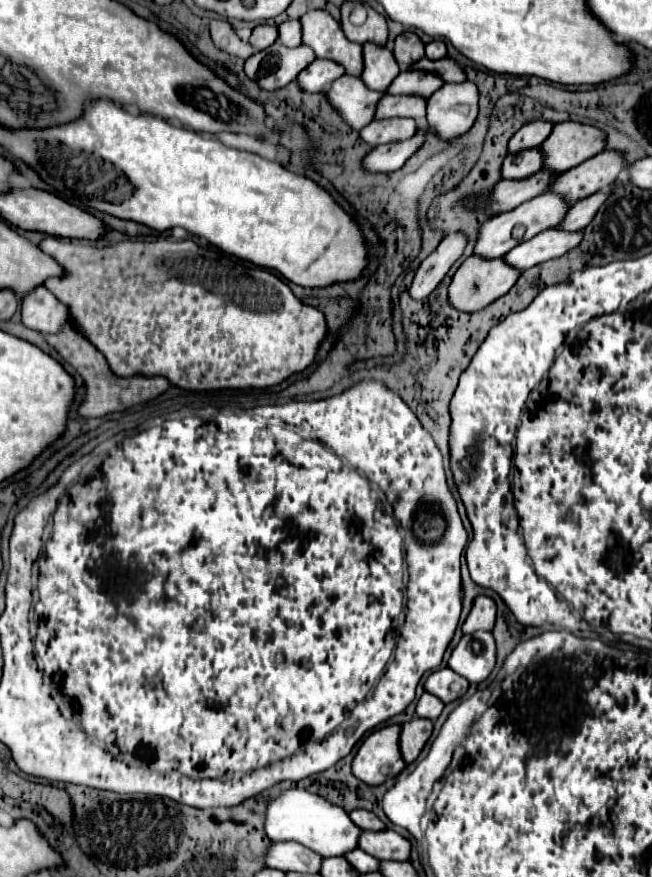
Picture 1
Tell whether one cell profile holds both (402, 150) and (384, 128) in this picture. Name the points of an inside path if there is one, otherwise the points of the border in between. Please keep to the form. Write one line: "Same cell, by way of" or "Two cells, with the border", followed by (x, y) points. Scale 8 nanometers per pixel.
Two cells, with the border (374, 146), (410, 139), (413, 135), (415, 135), (418, 128)

